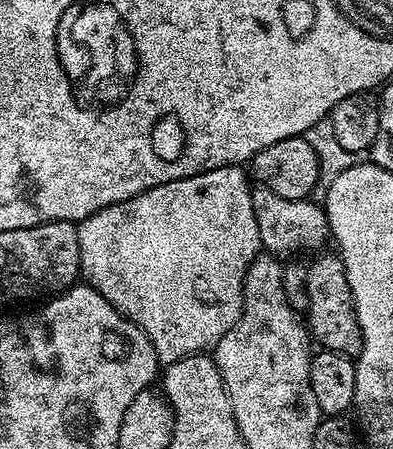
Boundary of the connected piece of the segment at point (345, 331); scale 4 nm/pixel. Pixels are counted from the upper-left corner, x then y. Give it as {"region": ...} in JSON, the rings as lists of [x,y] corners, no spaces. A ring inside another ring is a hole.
{"region":[[[317,254],[308,261],[305,269],[305,294],[307,296],[307,328],[312,339],[321,343],[327,352],[338,352],[356,358],[363,350],[363,334],[359,330],[359,318],[355,314],[351,286],[347,286],[347,274],[340,255]]]}

